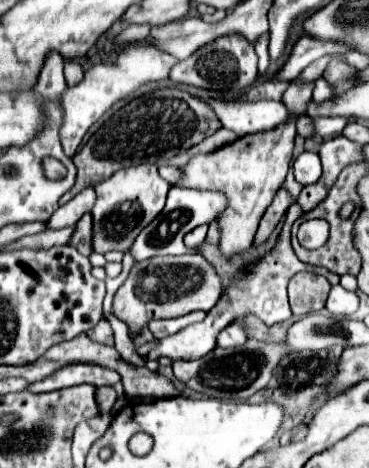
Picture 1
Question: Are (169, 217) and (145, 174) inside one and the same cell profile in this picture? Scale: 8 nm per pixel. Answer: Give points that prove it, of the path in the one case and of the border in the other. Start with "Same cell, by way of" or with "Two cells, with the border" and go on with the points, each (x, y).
Two cells, with the border (129, 251), (130, 246), (132, 246), (133, 241), (136, 239), (137, 233), (140, 233), (142, 228), (148, 227), (148, 224), (164, 209), (171, 186)

